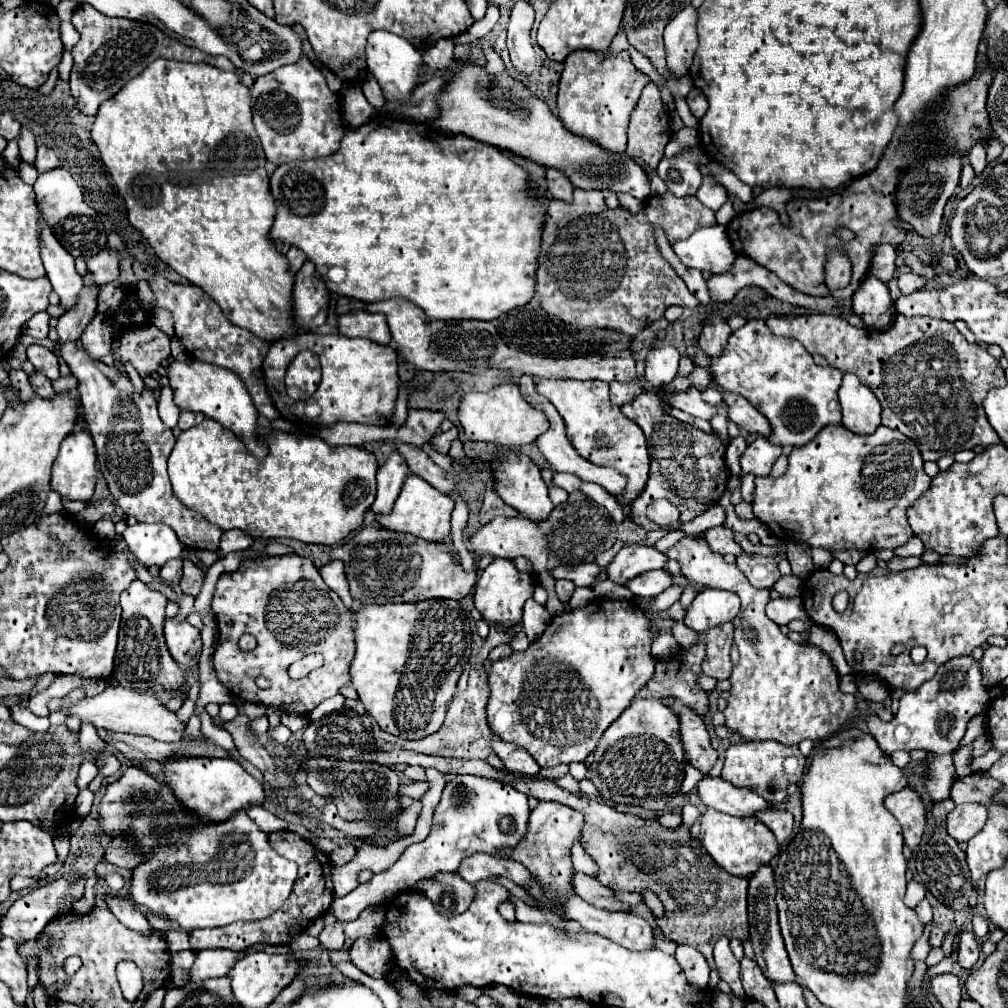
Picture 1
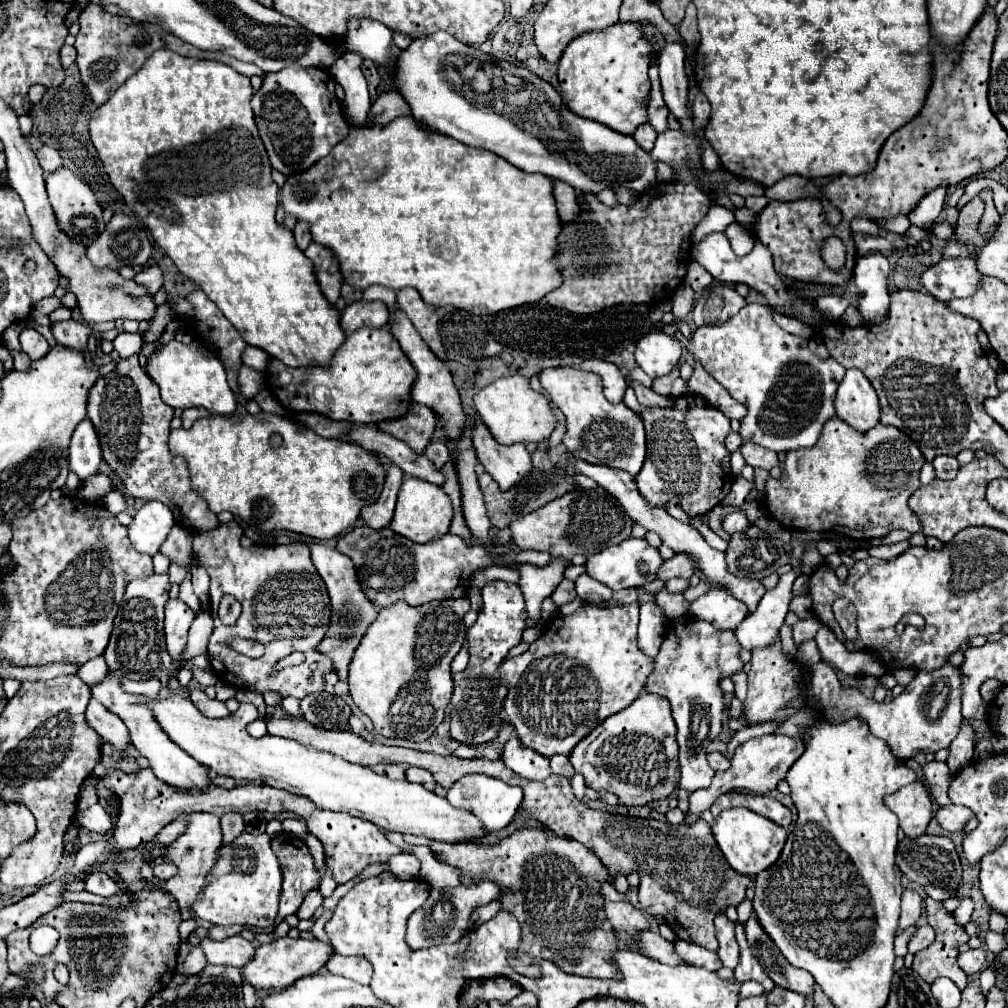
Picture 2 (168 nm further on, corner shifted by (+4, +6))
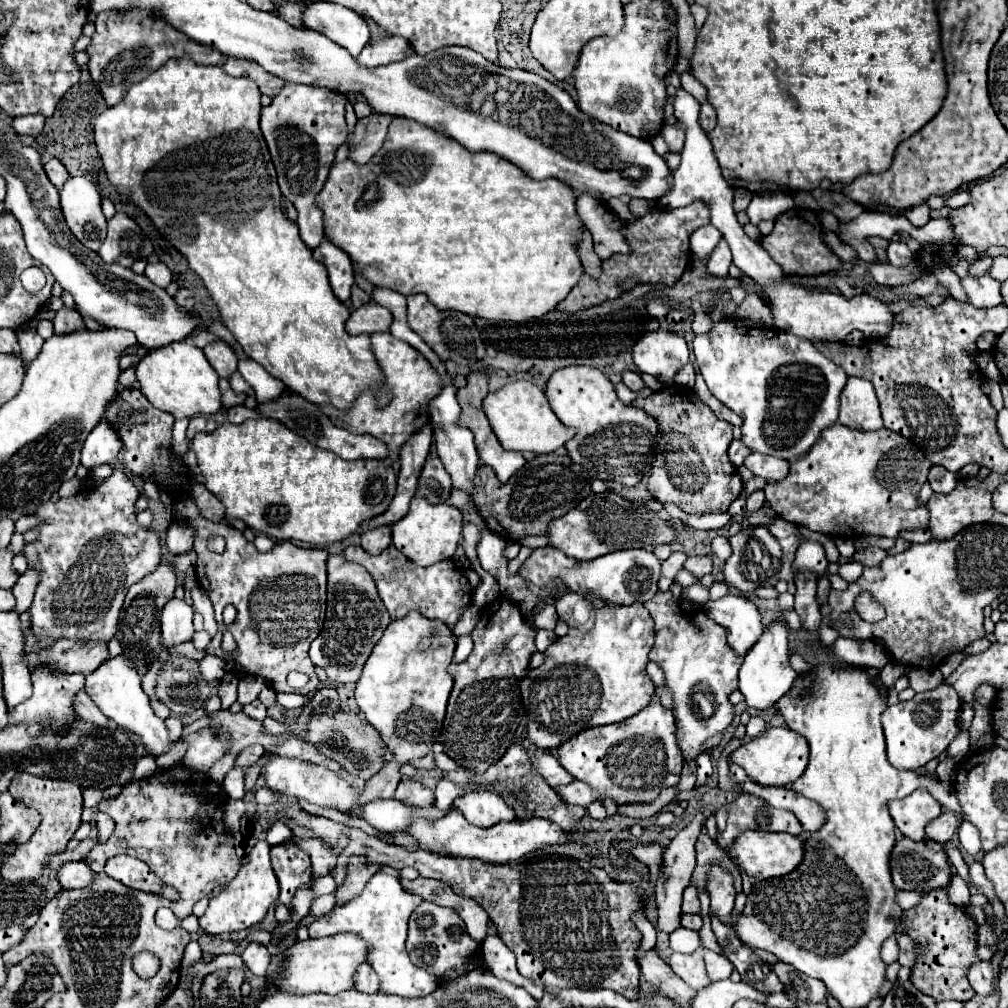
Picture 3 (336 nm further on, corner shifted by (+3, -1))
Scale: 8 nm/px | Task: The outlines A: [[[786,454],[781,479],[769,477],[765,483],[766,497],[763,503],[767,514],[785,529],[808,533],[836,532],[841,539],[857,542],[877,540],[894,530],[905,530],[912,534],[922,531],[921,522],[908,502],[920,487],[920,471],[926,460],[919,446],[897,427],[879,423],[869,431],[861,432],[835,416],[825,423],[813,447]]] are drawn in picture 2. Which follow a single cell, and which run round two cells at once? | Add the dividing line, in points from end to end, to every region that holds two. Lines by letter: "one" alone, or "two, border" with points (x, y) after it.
A: one

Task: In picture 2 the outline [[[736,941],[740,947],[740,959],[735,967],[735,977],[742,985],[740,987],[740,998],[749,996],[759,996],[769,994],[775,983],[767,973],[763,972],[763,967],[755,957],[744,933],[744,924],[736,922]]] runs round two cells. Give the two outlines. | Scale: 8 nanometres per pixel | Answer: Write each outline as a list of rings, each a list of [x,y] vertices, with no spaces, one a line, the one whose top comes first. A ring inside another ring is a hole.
[[[736,922],[735,926],[736,941],[740,947],[740,959],[737,967],[735,967],[735,977],[741,984],[752,980],[761,984],[765,990],[765,994],[769,994],[775,983],[767,973],[763,972],[763,967],[759,964],[757,957],[755,957],[744,933],[744,924]]]
[[[749,980],[742,983],[740,987],[740,998],[747,998],[749,996],[759,996],[765,994],[764,988],[758,982]]]

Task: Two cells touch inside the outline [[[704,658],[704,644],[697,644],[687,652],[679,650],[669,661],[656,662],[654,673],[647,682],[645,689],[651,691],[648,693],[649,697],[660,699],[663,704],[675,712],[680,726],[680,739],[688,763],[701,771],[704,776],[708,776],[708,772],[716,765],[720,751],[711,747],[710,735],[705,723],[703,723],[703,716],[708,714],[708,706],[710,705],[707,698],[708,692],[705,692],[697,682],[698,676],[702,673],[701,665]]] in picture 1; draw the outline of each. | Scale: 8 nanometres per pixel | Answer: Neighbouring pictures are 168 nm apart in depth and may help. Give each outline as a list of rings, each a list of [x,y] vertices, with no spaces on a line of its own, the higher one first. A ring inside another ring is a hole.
[[[697,644],[687,652],[679,650],[669,661],[656,662],[654,673],[645,686],[646,691],[648,689],[651,691],[651,693],[648,693],[649,697],[654,699],[672,697],[674,700],[682,701],[686,707],[694,709],[702,717],[708,714],[708,706],[710,705],[707,698],[708,692],[705,692],[697,682],[698,676],[702,673],[701,665],[704,658],[704,644]]]
[[[664,697],[660,701],[672,709],[678,717],[680,739],[688,763],[701,771],[704,776],[708,776],[708,772],[716,765],[720,751],[711,747],[710,735],[703,723],[702,715],[672,697]]]

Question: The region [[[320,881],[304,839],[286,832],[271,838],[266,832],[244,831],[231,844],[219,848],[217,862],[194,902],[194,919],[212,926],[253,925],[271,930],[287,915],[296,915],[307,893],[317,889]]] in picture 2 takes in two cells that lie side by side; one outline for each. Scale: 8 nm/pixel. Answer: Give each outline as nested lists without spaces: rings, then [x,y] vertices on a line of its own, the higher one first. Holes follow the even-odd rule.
[[[243,832],[229,845],[219,848],[218,859],[207,874],[204,886],[194,902],[194,919],[212,926],[238,924],[271,930],[276,923],[282,890],[282,869],[266,832]]]
[[[281,832],[272,837],[271,847],[282,869],[283,881],[276,923],[287,915],[296,915],[307,893],[319,887],[319,876],[313,856],[304,839]]]

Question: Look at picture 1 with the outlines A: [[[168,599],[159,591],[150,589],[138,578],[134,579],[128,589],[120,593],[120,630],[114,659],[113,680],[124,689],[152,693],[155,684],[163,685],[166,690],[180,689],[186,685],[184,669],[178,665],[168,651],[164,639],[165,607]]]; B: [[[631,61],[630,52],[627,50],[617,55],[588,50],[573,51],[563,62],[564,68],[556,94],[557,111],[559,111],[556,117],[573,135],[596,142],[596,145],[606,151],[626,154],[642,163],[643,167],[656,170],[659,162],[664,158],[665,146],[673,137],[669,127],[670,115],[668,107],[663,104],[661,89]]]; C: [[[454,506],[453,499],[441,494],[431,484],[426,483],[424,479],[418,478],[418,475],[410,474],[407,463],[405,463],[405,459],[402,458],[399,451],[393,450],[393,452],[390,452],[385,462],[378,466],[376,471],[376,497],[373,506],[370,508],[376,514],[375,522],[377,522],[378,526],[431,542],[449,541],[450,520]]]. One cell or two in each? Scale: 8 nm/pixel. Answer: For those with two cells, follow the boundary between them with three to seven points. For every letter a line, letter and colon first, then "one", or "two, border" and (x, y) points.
A: one
B: two, border (650, 80), (641, 90), (637, 102), (629, 115), (626, 153)
C: two, border (410, 474), (402, 483), (390, 510), (385, 513), (376, 514)

